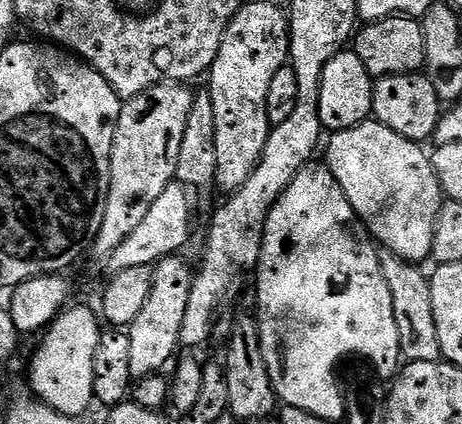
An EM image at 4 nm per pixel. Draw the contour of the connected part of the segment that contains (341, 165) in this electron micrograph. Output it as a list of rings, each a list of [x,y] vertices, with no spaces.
[[[375,121],[360,123],[354,129],[335,132],[328,143],[326,165],[330,173],[342,185],[350,205],[356,210],[357,219],[364,222],[369,235],[377,244],[393,251],[398,257],[409,261],[427,260],[432,253],[436,218],[440,212],[442,192],[440,182],[432,168],[432,156],[419,143],[410,141],[394,129]]]

